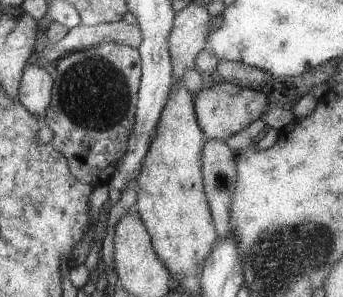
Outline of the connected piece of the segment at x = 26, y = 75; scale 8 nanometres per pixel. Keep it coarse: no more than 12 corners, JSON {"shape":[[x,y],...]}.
{"shape":[[24,65],[17,100],[33,115],[45,115],[53,77]]}

